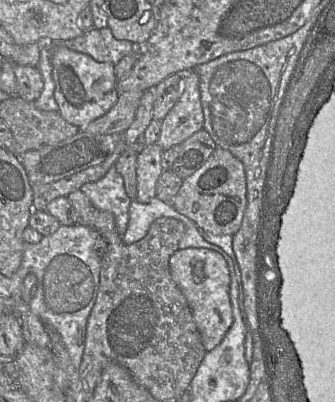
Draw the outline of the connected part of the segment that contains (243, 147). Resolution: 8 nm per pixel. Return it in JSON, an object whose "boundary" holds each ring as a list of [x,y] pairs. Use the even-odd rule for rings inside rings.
{"boundary":[[[308,20],[302,27],[300,27],[298,30],[296,30],[294,33],[287,35],[283,38],[265,43],[260,46],[256,46],[254,48],[250,48],[247,50],[242,50],[242,51],[236,51],[236,52],[231,52],[228,54],[225,54],[223,56],[220,56],[214,60],[211,60],[209,62],[206,62],[204,64],[200,64],[196,66],[194,70],[200,78],[200,94],[201,94],[201,104],[203,108],[203,114],[204,114],[204,125],[203,129],[209,133],[217,147],[225,149],[229,152],[231,152],[236,158],[238,158],[244,165],[244,172],[246,175],[246,199],[247,199],[247,204],[246,204],[246,209],[243,214],[242,218],[242,223],[239,228],[239,230],[233,235],[233,240],[232,240],[232,248],[234,251],[234,254],[236,256],[236,260],[238,263],[239,267],[236,267],[235,273],[236,277],[238,280],[238,305],[239,305],[239,310],[241,314],[241,318],[244,324],[244,329],[245,333],[252,333],[253,334],[253,328],[256,325],[256,311],[255,311],[255,253],[256,253],[256,235],[257,235],[257,229],[258,229],[258,222],[259,222],[259,211],[260,211],[260,201],[262,198],[262,187],[263,187],[263,182],[264,182],[264,175],[265,175],[265,170],[266,170],[266,165],[268,161],[268,155],[269,155],[269,148],[270,148],[270,143],[271,143],[271,138],[273,134],[273,128],[275,124],[275,119],[277,115],[277,111],[281,102],[281,98],[283,96],[284,89],[287,85],[287,82],[292,75],[292,72],[295,68],[296,62],[299,58],[300,52],[303,48],[306,35],[309,31],[309,29],[312,27],[313,23],[315,21]]]}

